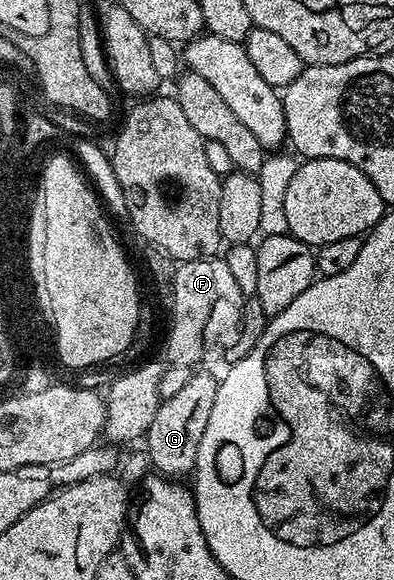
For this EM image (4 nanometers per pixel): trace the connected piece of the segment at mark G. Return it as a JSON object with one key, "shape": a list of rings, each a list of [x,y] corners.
{"shape":[[[198,371],[171,398],[162,400],[157,407],[155,422],[147,429],[143,445],[149,451],[149,460],[156,471],[166,478],[185,478],[197,466],[199,442],[203,442],[203,430],[207,430],[207,418],[211,418],[211,406],[215,406],[218,381],[205,372]]]}

